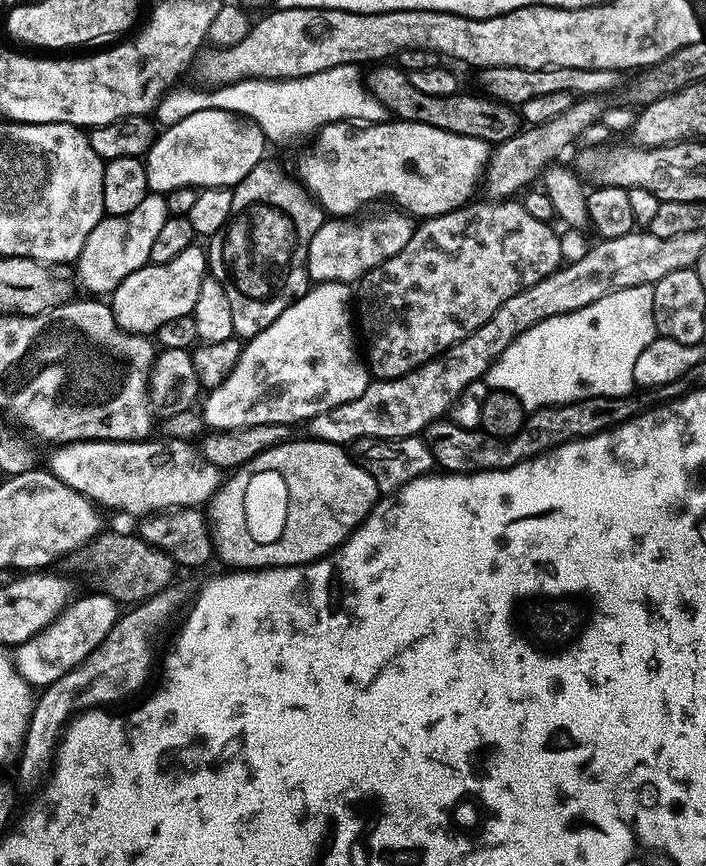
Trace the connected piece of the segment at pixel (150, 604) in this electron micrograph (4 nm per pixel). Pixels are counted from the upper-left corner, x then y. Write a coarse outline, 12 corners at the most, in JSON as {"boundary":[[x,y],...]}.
{"boundary":[[173,582],[129,607],[81,664],[35,697],[17,789],[43,789],[73,716],[134,695],[164,627]]}

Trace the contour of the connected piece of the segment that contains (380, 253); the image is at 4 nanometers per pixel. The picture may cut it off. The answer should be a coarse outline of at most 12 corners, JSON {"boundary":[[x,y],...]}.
{"boundary":[[407,214],[325,219],[310,238],[308,278],[361,280],[414,231]]}

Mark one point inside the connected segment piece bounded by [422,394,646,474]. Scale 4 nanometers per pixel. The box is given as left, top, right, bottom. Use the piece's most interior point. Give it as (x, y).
(454, 449)

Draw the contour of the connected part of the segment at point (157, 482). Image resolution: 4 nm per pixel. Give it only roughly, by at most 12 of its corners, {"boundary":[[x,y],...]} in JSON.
{"boundary":[[175,438],[57,443],[58,482],[135,518],[222,483]]}

